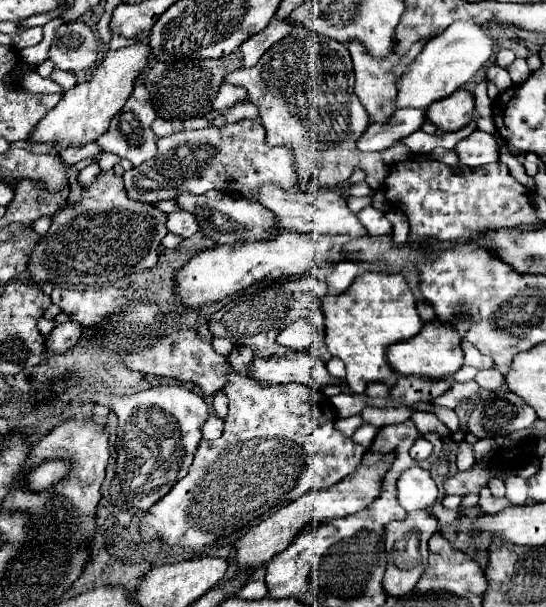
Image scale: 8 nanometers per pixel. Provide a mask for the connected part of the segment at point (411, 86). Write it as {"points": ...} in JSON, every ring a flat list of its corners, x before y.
{"points":[[454,22,448,26,440,36,432,38,424,48,422,54,408,66,408,70,398,78,396,88,396,108,426,108,436,100,442,100,462,88,490,58,494,50,494,40,488,34,486,26,478,26,474,22]]}

